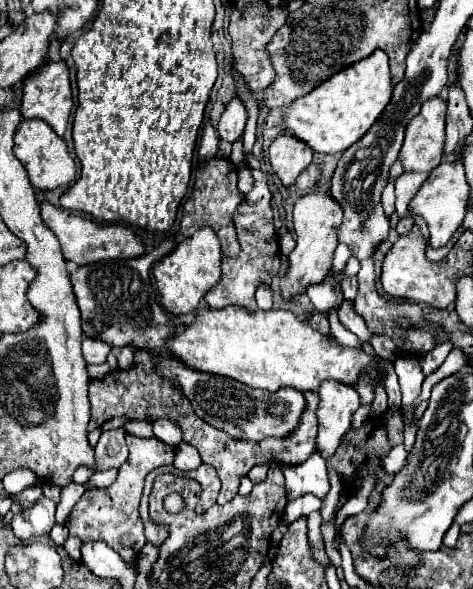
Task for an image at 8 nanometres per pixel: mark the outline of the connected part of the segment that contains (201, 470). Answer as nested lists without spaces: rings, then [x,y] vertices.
[[[201,464],[199,468],[191,470],[191,472],[187,474],[187,478],[193,478],[193,480],[197,480],[197,482],[203,486],[201,500],[199,500],[195,512],[199,514],[199,512],[209,510],[209,508],[217,502],[217,494],[219,494],[219,490],[221,490],[221,480],[219,480],[219,476],[217,476],[217,470],[215,470],[213,466],[209,466],[209,464]]]

